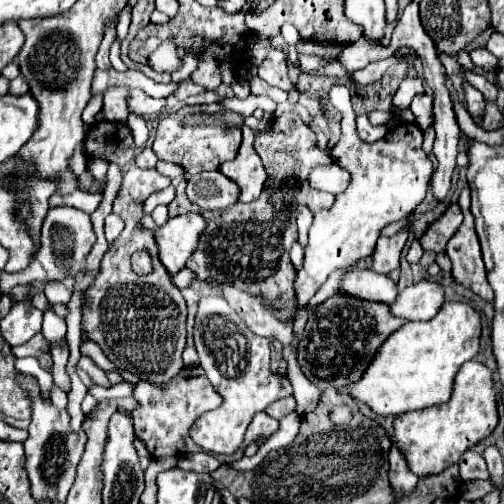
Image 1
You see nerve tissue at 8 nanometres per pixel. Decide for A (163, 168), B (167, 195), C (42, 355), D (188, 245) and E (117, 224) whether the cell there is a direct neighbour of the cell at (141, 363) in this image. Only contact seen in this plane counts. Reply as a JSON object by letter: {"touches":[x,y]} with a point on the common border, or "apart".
{"A":{"touches":[162,174]},"B":{"touches":[149,195]},"C":"apart","D":{"touches":[159,257]},"E":{"touches":[123,222]}}

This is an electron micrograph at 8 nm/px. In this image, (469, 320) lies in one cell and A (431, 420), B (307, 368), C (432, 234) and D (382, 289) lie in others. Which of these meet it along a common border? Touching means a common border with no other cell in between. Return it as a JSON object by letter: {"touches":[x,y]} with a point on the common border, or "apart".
{"A":{"touches":[447,399]},"B":{"touches":[374,356]},"C":"apart","D":"apart"}

